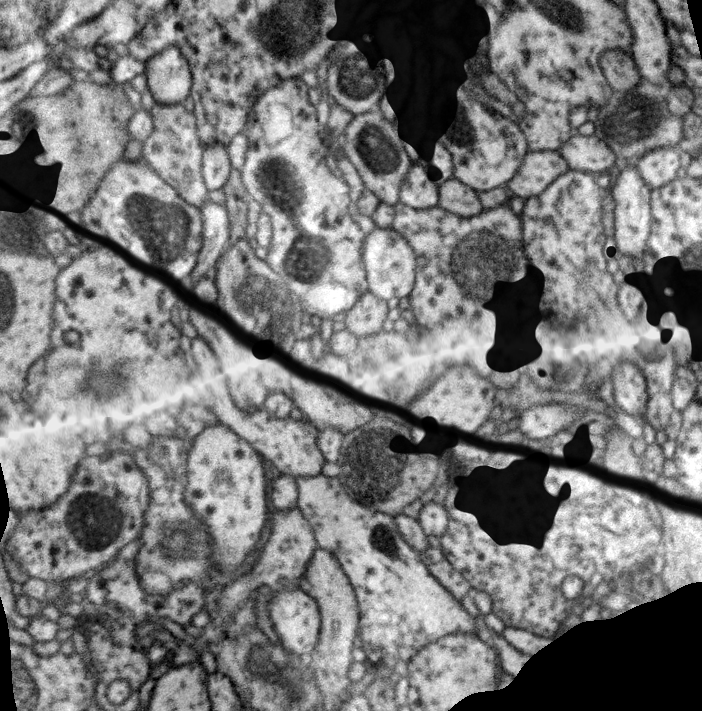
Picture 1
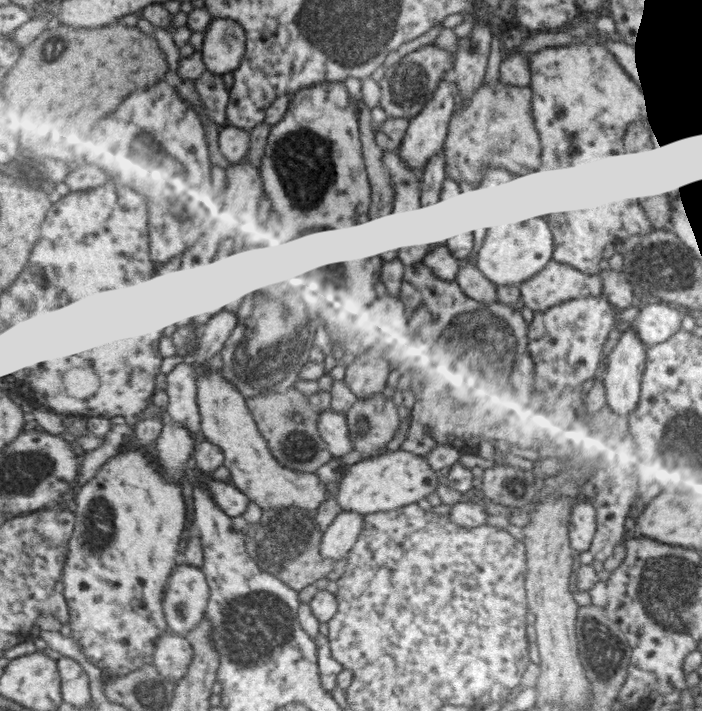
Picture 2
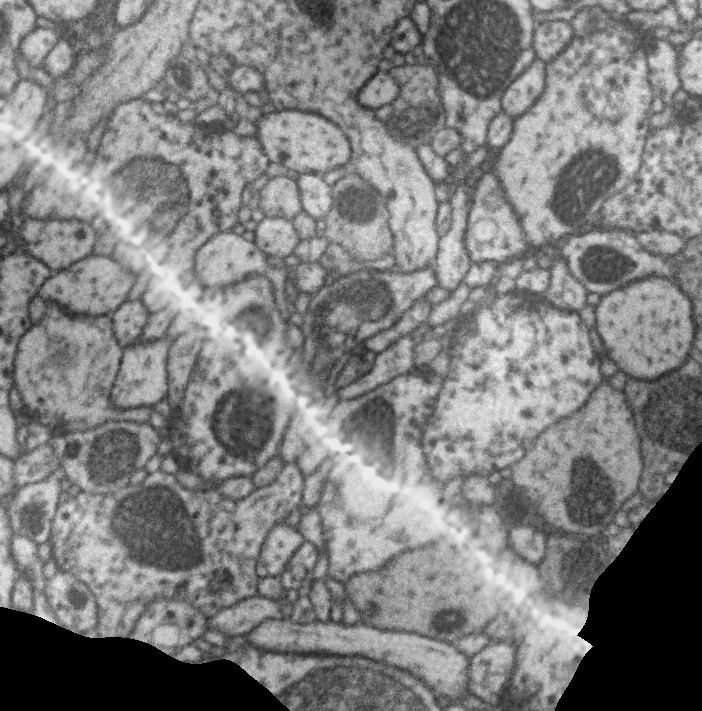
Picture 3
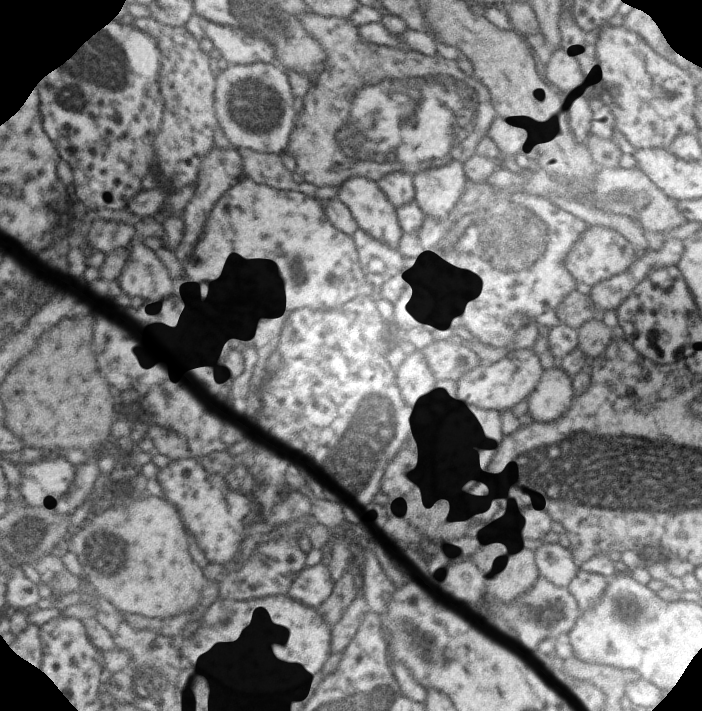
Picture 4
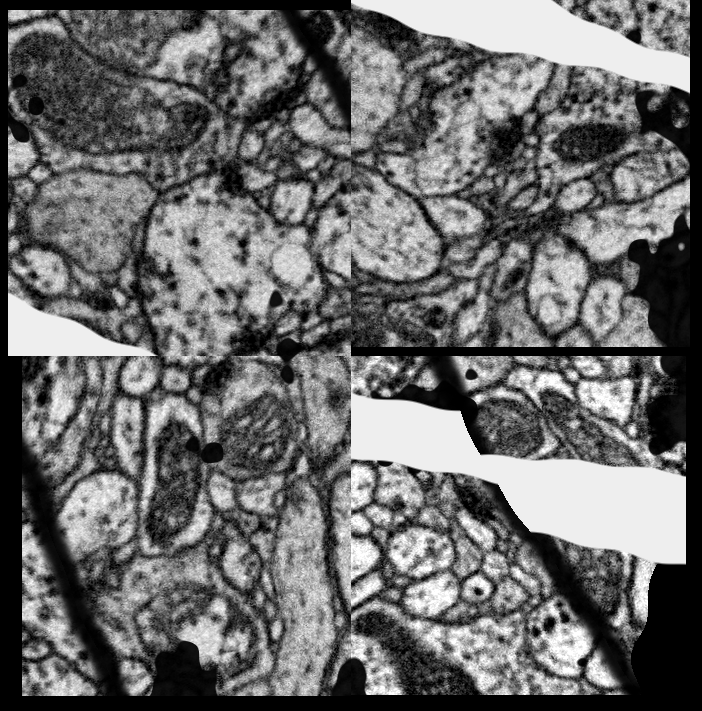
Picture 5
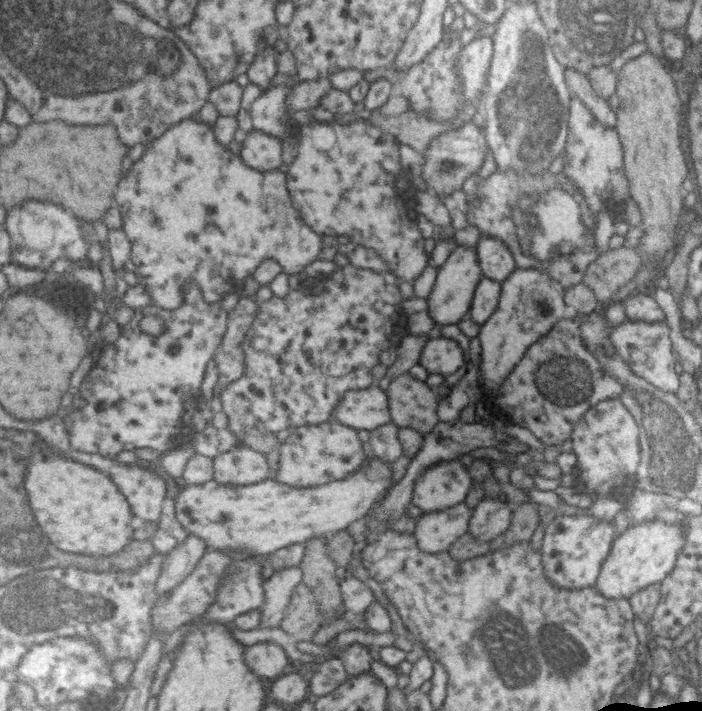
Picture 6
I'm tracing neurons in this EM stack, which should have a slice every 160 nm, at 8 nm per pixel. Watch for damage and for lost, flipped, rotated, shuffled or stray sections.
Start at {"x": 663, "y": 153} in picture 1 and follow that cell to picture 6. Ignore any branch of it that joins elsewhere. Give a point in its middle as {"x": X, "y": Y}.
{"x": 645, "y": 346}

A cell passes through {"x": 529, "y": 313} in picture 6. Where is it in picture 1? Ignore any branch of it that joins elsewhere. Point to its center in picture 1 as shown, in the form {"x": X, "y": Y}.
{"x": 486, "y": 150}

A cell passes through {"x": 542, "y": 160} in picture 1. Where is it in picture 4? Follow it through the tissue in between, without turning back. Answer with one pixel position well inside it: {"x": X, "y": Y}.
{"x": 510, "y": 139}

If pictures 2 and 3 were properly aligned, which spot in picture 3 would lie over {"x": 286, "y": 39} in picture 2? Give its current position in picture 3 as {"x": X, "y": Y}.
{"x": 217, "y": 541}

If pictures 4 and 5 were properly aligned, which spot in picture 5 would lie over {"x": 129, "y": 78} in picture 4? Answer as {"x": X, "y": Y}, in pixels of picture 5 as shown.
{"x": 27, "y": 406}

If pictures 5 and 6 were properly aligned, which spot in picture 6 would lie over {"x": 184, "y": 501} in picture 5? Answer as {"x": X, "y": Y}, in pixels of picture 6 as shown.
{"x": 533, "y": 82}

